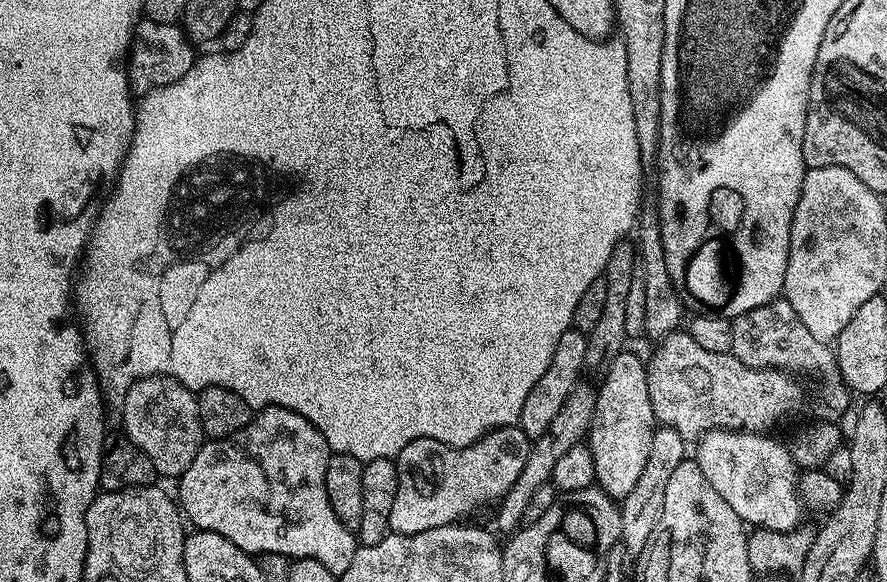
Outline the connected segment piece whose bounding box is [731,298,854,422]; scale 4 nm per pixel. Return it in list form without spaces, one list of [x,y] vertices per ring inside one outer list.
[[[777,298],[744,312],[732,320],[734,346],[732,355],[751,368],[777,368],[791,372],[797,378],[804,376],[821,376],[824,381],[816,388],[817,417],[829,421],[839,421],[839,416],[847,410],[854,399],[844,379],[840,377],[840,368],[836,365],[836,354],[833,345],[826,340],[814,338],[810,330],[802,323],[802,318],[794,314],[794,306],[783,298]]]

